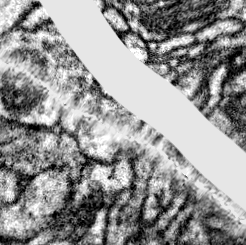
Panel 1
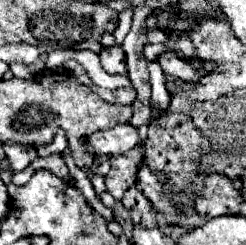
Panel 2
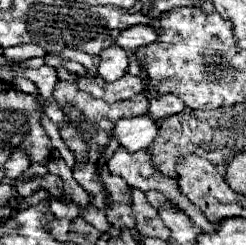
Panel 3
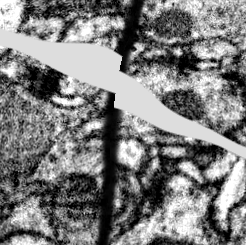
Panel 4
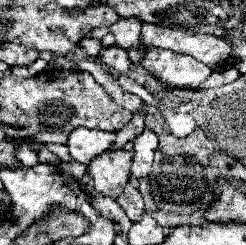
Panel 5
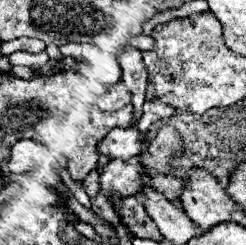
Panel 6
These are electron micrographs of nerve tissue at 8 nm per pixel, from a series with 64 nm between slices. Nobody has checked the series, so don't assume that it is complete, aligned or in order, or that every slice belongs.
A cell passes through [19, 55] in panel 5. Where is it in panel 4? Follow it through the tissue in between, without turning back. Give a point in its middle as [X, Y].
[211, 50]

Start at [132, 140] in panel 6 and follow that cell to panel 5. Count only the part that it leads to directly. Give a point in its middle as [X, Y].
[83, 144]

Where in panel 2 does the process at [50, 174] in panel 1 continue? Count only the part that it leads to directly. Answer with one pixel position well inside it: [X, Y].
[220, 197]

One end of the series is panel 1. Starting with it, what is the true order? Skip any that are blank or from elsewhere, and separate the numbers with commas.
1, 3, 6, 2, 4, 5

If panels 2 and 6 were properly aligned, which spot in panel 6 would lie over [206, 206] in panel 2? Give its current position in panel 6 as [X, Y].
[201, 213]

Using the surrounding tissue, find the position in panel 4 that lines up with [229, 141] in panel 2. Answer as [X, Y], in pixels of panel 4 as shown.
[23, 158]

